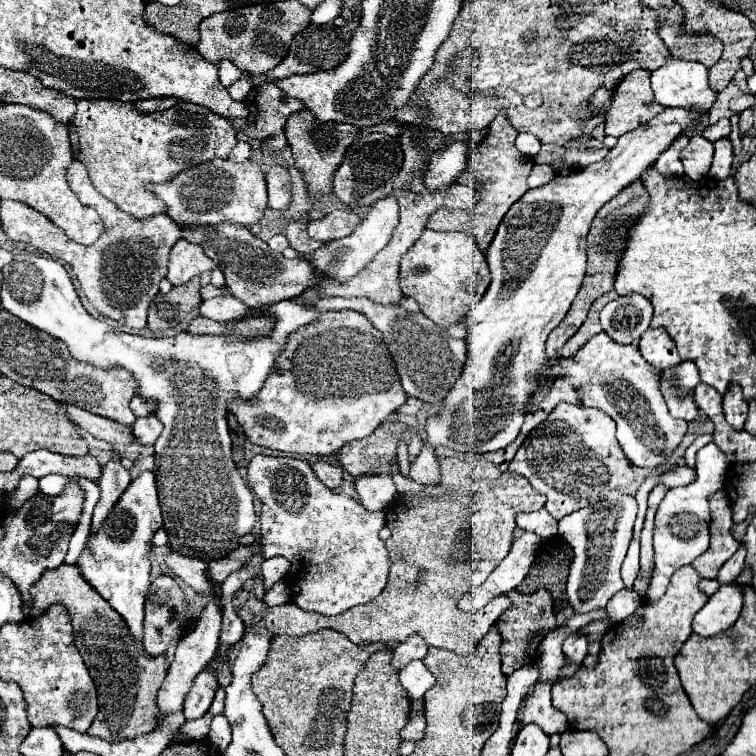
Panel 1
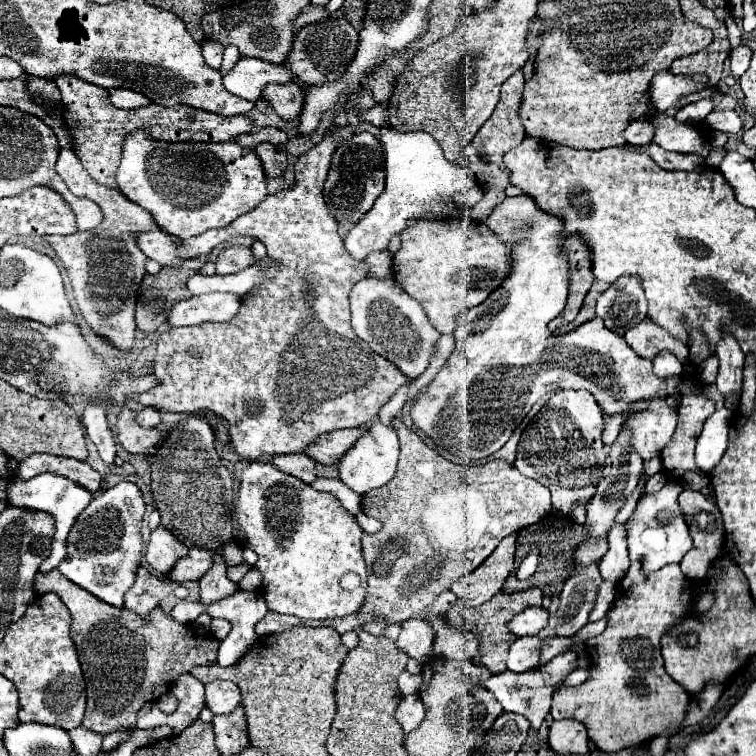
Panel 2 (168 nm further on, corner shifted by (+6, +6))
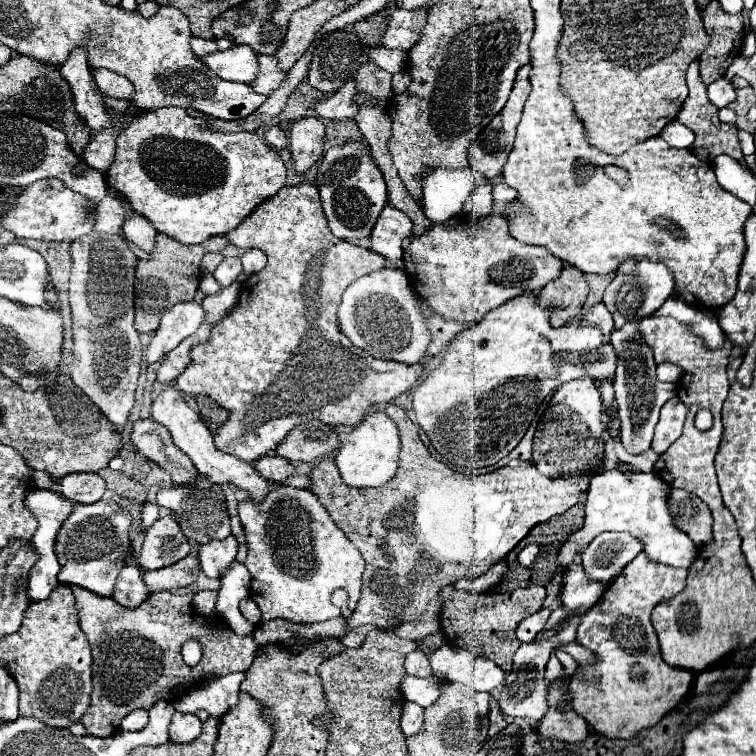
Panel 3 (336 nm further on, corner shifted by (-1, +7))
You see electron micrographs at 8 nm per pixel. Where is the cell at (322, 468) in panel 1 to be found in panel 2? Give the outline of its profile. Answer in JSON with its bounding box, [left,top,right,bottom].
[269,453,317,483]

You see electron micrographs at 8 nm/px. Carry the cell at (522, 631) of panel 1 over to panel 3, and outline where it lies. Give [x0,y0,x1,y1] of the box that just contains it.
[440,586,546,670]

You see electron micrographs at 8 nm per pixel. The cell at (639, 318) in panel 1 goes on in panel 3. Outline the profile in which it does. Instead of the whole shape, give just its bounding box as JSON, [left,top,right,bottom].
[604,262,674,328]

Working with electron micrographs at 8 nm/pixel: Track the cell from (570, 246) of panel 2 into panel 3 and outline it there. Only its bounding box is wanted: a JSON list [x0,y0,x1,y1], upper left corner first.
[540,264,590,326]

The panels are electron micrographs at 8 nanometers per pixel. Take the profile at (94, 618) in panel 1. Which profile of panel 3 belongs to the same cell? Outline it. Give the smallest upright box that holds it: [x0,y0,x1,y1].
[68,586,258,736]

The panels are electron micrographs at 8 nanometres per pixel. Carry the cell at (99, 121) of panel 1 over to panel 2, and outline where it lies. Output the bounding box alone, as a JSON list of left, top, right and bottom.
[55,75,255,187]

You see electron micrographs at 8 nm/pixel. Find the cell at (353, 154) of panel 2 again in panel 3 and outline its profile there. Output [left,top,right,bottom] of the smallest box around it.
[316,142,388,240]

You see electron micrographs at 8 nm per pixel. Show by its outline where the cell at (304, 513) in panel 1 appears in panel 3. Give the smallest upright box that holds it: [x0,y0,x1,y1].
[238,482,364,624]

